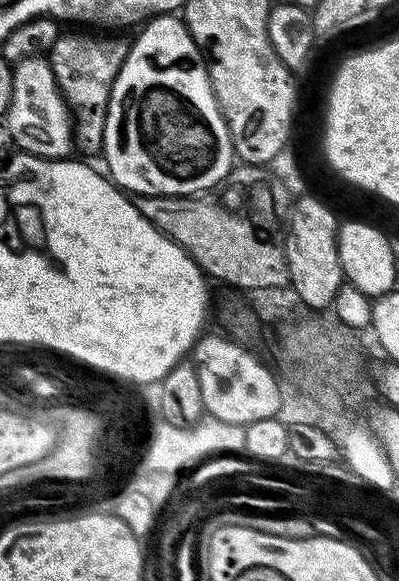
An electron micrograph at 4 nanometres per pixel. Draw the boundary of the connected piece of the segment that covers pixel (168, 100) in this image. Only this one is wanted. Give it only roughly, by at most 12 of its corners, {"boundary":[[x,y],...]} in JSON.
{"boundary":[[182,16],[150,18],[101,154],[131,195],[202,195],[237,161]]}

